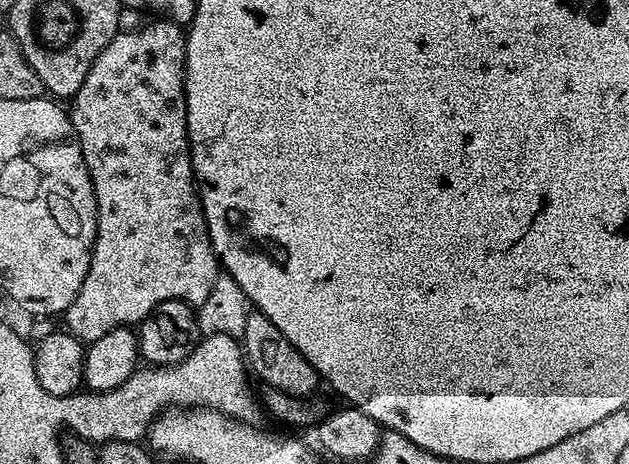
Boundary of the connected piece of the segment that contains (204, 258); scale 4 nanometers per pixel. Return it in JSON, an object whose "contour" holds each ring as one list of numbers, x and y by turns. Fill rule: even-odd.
{"contour":[[155,18,152,22,144,23,143,27,133,30,132,32,116,32,115,36,109,42,109,46,105,46,105,50,101,50,101,54,97,54,97,58,93,62,93,66,89,66,89,74,85,74,85,82,81,86,81,90,77,90,77,94,70,97,69,100,69,115,71,124,75,128,75,133,79,135,79,145,83,151,85,158,85,166,91,175,93,182,93,190,95,191,95,245,91,247,91,261,89,262,89,270,85,274,85,282,81,282,81,290,77,290,77,298,73,298,73,302,69,305,65,313,66,331,72,336,83,341,84,345,90,346,93,342,97,342,97,338,101,338,105,334,109,334,109,330,117,330,118,328,126,328,128,326,138,326,143,323,143,320,158,304,166,300,184,300,192,306,201,305,205,302,205,298,209,297,209,292,213,290,215,279,221,273,221,265,218,256,215,255,211,239,207,233,207,223,203,217,203,203,199,201,199,194,195,186,195,171,191,165,191,142,187,139,187,99,185,98,185,90,183,89,183,69,187,66,187,38,184,29,176,24,173,20,166,18]]}

